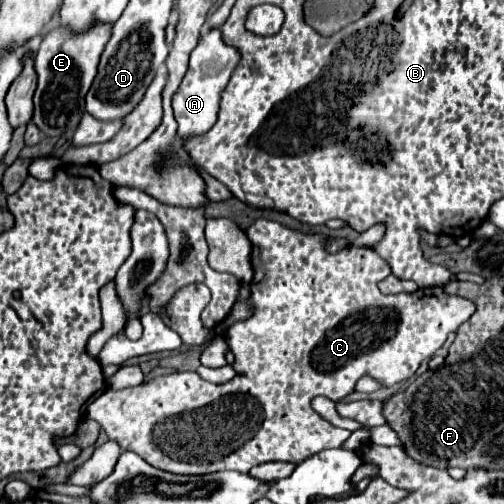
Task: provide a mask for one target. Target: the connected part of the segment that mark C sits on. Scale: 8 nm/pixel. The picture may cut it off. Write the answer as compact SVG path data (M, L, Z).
M256 219L250 223L250 227L246 229L246 235L252 243L252 267L254 267L254 279L252 279L252 291L250 291L250 305L252 305L252 317L244 319L244 321L236 321L234 325L228 327L228 333L224 333L224 339L228 343L228 347L234 353L234 363L236 365L236 377L224 385L214 385L204 381L198 373L193 371L174 371L168 375L160 375L154 377L148 383L142 383L138 387L128 387L122 391L114 391L108 389L104 391L94 403L88 405L86 417L98 421L102 425L102 429L106 431L108 439L116 441L124 451L134 451L138 453L144 461L148 461L152 467L158 467L162 471L170 471L170 473L182 473L182 475L206 475L206 473L216 473L216 471L240 471L240 473L248 473L254 465L260 463L268 463L268 461L290 461L290 463L300 463L308 457L312 457L318 451L324 449L332 449L332 447L342 447L342 443L350 437L350 431L346 429L338 429L332 423L328 423L326 419L322 419L312 407L310 401L316 395L324 395L330 397L332 401L340 401L342 397L346 397L348 393L354 391L354 385L360 377L370 375L374 379L378 379L382 383L382 387L392 387L400 381L410 379L422 361L430 359L446 341L446 337L450 333L454 333L464 321L468 321L474 311L476 305L460 295L448 295L442 287L432 287L432 289L418 289L412 295L410 293L396 293L396 295L384 295L378 291L376 283L384 277L388 277L392 271L386 265L386 261L372 253L374 249L370 247L356 247L352 243L344 245L338 253L329 254L324 247L328 245L328 239L332 239L330 235L324 233L302 233L296 229L290 229L278 221L268 221L268 219Z

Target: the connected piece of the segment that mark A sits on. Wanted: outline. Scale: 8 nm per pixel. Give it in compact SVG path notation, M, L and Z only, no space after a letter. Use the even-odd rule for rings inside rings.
M208 29L198 45L194 47L194 51L190 53L190 69L186 73L186 77L182 79L178 91L172 97L172 107L174 107L174 117L178 121L178 135L190 137L190 135L200 135L206 133L218 117L220 111L220 99L222 99L222 91L228 85L234 69L240 63L240 51L232 45L228 45L222 37L222 31L216 29Z

